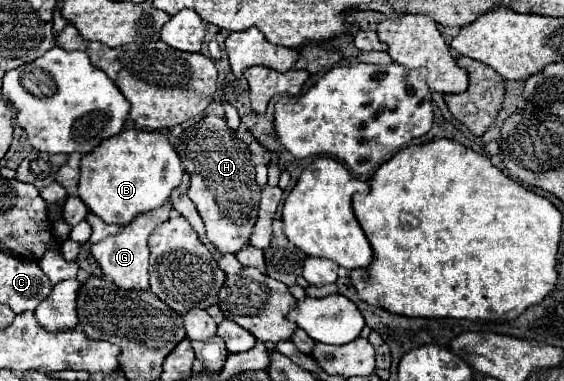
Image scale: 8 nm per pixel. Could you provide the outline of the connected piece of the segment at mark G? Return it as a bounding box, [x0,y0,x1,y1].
[90,201,172,289]

